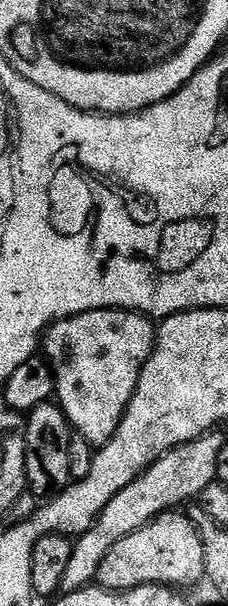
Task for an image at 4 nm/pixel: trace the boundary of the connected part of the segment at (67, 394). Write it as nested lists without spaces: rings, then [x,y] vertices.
[[[118,309],[58,319],[43,332],[41,351],[55,374],[58,406],[93,448],[104,447],[119,431],[143,367],[155,351],[156,334],[156,324],[148,316]]]

